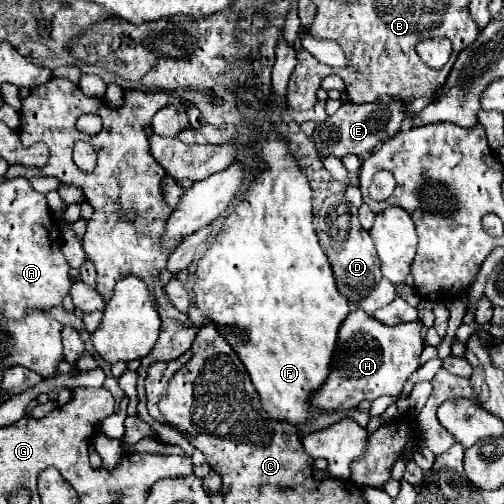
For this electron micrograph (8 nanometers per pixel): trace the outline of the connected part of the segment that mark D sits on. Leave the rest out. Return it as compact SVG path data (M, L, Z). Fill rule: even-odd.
M330 194L322 202L318 216L316 216L318 240L320 240L324 254L330 260L330 268L334 272L334 280L336 280L340 294L344 294L350 302L362 300L382 278L374 240L366 230L360 236L356 236L358 228L362 228L358 222L358 208L354 204L350 204L344 198L344 194Z

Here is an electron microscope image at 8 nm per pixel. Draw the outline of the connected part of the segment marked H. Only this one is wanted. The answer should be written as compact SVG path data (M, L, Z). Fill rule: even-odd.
M356 308L342 322L338 332L336 352L332 356L332 368L328 382L312 392L310 406L322 412L338 412L356 408L362 400L376 400L378 396L400 396L408 376L420 366L422 322L404 322L400 326L384 326L376 318L368 316L362 308Z

